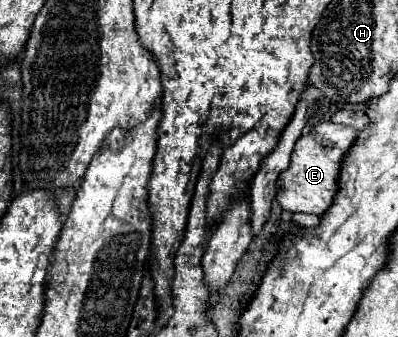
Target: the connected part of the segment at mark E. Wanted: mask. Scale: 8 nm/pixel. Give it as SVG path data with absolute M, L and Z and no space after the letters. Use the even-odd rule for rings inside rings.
M317 121L313 127L305 129L303 137L295 143L289 167L277 179L277 203L291 213L313 213L321 217L339 193L341 165L357 135L357 129L335 125L331 121Z

